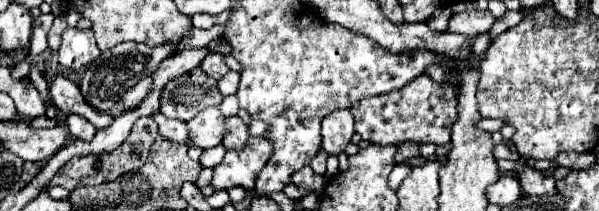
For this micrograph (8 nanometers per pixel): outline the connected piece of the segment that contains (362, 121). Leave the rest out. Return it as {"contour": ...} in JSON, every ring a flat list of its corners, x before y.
{"contour":[[422,74,420,78,414,78,414,82,408,82,402,86,402,90,394,90,390,94,364,98,362,102,356,102,350,108,356,132,362,136,362,140,370,140,374,144,402,144,406,140,412,140,416,144,420,142,432,142,432,144,448,144,450,142,450,128,456,118,456,88,452,82,436,82,430,76]]}

